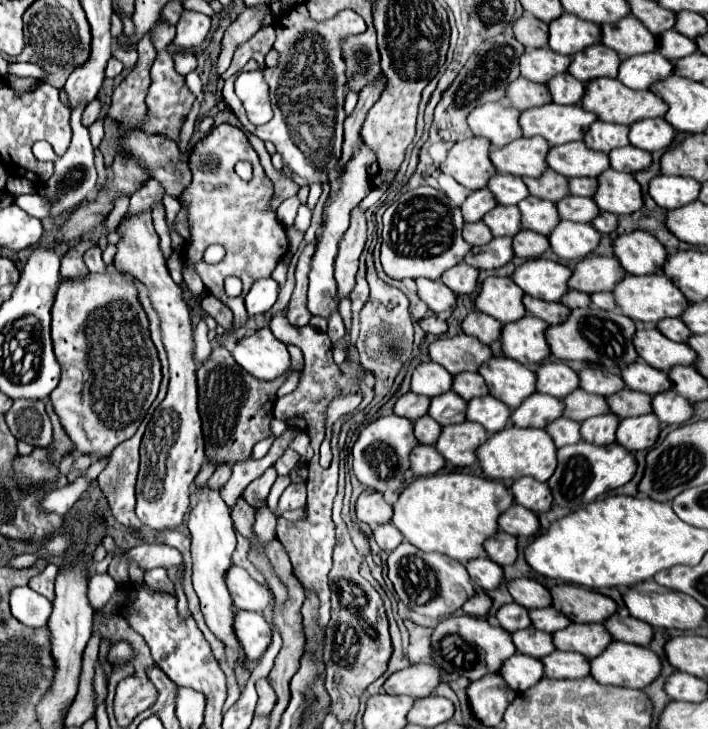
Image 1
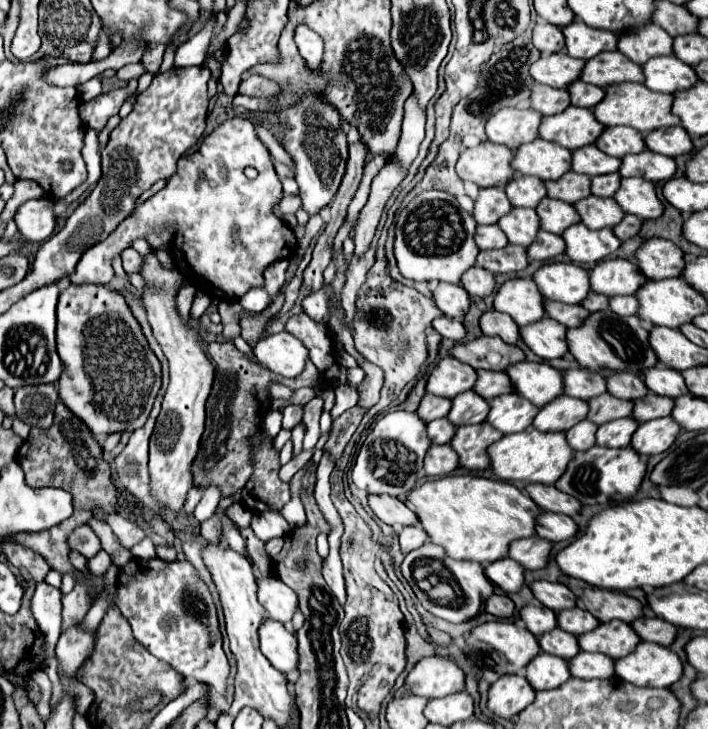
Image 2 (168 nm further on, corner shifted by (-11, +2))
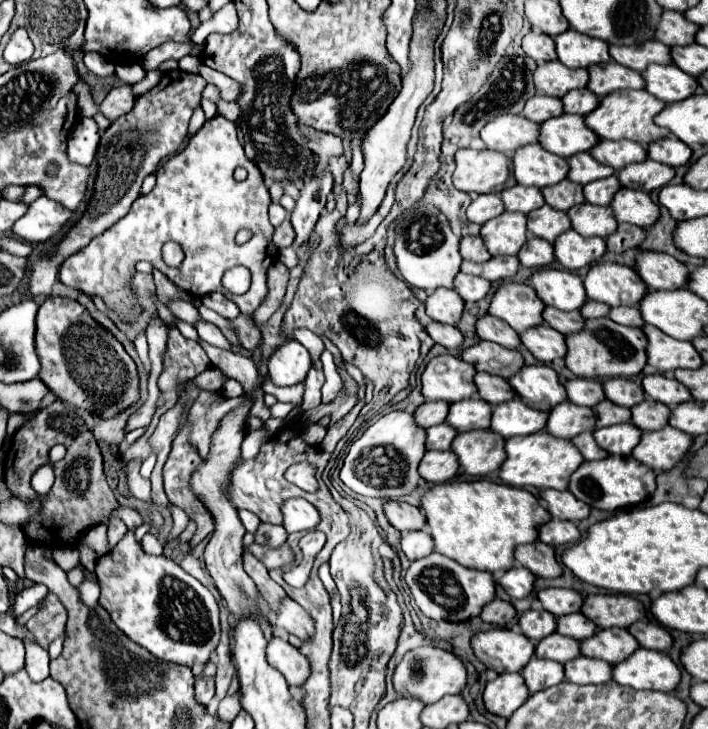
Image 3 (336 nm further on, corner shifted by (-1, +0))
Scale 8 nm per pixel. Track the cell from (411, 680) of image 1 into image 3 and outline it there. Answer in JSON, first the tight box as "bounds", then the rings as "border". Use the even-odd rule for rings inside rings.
{"bounds":[393,646,467,704],"border":[[[419,646],[405,654],[399,666],[393,672],[393,686],[395,692],[401,696],[419,698],[425,704],[441,700],[445,694],[461,694],[467,684],[467,670],[465,664],[451,652],[435,648],[435,646]]]}

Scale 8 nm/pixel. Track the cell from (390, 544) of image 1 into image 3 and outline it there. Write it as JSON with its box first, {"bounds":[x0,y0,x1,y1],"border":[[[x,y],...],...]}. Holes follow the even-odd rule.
{"bounds":[401,530,435,560],"border":[[[417,530],[417,532],[405,532],[401,538],[401,550],[407,554],[409,560],[419,560],[425,558],[433,552],[435,544],[427,530]]]}

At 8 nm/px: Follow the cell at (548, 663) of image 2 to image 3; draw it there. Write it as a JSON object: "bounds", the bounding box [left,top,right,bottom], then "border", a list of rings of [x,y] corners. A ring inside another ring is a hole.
{"bounds":[521,656,565,692],"border":[[[533,656],[529,660],[529,664],[521,670],[521,674],[523,674],[523,678],[527,682],[527,688],[531,692],[545,690],[545,688],[555,686],[555,684],[559,684],[559,682],[565,680],[561,664],[551,662],[551,660],[541,660],[537,656]]]}

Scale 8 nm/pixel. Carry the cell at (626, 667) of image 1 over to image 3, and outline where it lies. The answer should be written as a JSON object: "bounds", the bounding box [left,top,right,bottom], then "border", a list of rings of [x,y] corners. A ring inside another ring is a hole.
{"bounds":[613,648,681,692],"border":[[[637,648],[629,660],[613,666],[613,680],[635,690],[673,692],[681,682],[681,670],[665,652]]]}

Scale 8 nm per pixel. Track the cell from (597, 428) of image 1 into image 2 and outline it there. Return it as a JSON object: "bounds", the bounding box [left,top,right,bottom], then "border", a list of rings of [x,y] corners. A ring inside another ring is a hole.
{"bounds":[597,418,639,448],"border":[[[619,418],[619,420],[605,422],[597,430],[597,444],[611,446],[611,448],[623,448],[631,442],[631,436],[637,430],[637,426],[639,424],[633,418]]]}

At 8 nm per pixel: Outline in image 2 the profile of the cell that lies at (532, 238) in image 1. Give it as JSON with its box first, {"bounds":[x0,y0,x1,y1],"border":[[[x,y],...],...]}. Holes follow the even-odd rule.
{"bounds":[527,230,565,262],"border":[[[539,230],[539,234],[535,236],[535,240],[531,242],[531,246],[527,248],[527,254],[531,260],[539,260],[539,262],[545,262],[545,260],[551,260],[559,254],[565,252],[565,242],[561,236],[557,234],[551,234],[551,232],[545,232],[545,230]]]}

